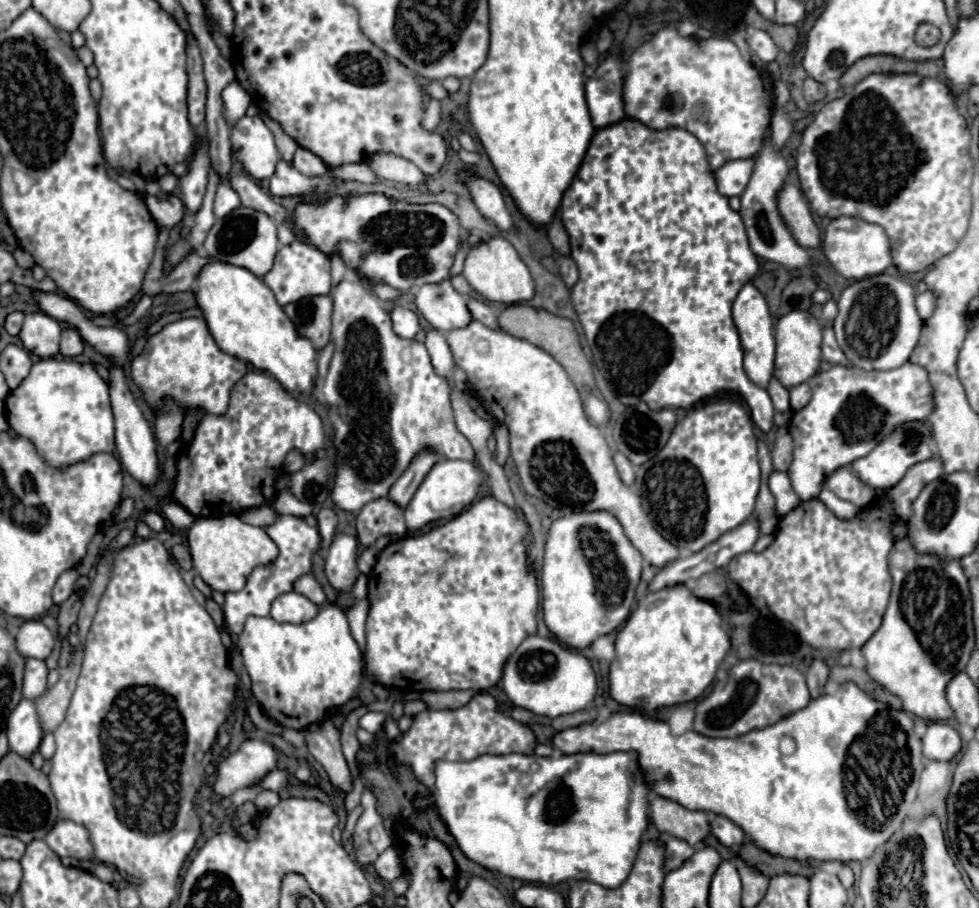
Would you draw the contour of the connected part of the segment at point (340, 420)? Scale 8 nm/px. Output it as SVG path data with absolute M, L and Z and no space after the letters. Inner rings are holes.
M342 279L330 295L334 299L332 341L336 351L322 383L322 399L330 413L336 445L338 473L332 499L340 509L358 513L368 501L388 495L392 481L426 447L448 459L474 461L476 457L470 441L454 425L450 387L434 373L424 345L396 337L388 313L360 281Z

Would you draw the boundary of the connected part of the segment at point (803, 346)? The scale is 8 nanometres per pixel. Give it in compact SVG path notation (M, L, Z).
M790 311L784 317L780 317L780 321L776 323L776 361L774 361L774 377L786 387L790 389L792 385L800 385L804 381L808 381L810 377L816 375L818 365L820 365L820 345L822 345L822 327L818 323L818 319L808 313L808 311Z

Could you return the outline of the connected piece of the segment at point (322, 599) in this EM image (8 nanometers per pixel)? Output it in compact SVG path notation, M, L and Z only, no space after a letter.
M304 575L304 577L300 577L300 579L296 581L296 585L294 585L294 591L302 593L304 597L308 597L308 599L310 599L312 603L316 603L316 605L324 605L324 603L326 603L326 595L324 595L320 583L314 579L314 575Z

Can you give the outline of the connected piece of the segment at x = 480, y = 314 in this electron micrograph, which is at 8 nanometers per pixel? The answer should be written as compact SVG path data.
M468 299L468 311L472 315L472 319L492 327L492 329L498 329L498 323L496 323L496 317L498 317L498 311L488 305L488 303L482 303L478 299Z

